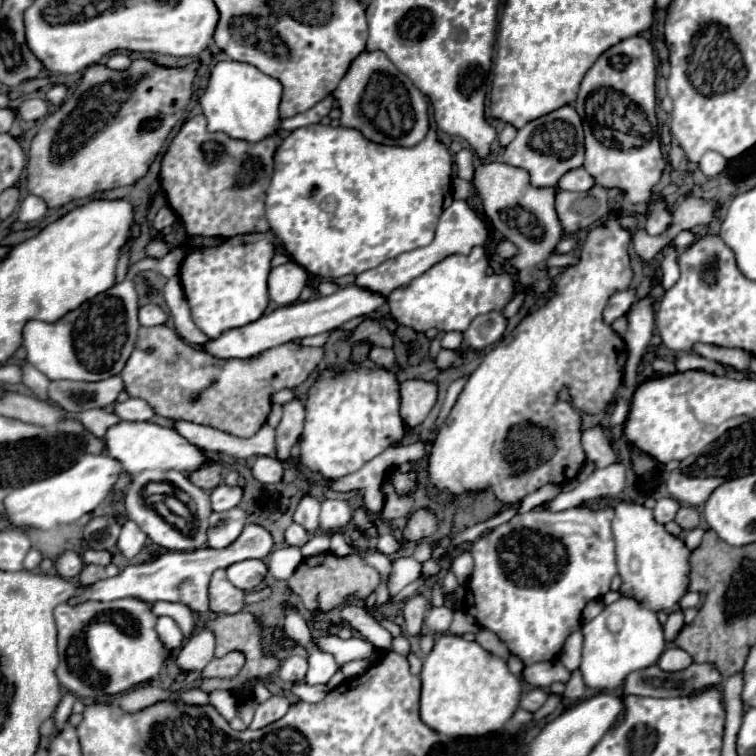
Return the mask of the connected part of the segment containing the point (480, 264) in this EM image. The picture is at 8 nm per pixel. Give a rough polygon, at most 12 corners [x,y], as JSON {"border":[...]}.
{"border":[[483,247],[449,255],[387,297],[397,325],[465,333],[513,297]]}

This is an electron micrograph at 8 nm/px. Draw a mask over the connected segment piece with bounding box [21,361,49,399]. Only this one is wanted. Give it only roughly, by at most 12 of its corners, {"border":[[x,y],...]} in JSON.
{"border":[[21,363],[23,385],[47,399],[49,379],[31,363]]}

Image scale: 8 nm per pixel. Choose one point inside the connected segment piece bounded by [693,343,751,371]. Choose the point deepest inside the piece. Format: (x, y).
(737, 358)

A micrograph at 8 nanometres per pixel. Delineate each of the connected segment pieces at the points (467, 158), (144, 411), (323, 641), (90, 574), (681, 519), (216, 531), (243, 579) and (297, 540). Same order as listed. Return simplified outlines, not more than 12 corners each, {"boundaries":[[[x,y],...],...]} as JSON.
{"boundaries":[[[461,149],[455,155],[457,175],[471,181],[473,151]],[[129,397],[115,413],[125,421],[149,421],[155,415],[147,401]],[[313,637],[313,645],[331,653],[339,667],[369,659],[373,645],[361,637]],[[85,565],[79,581],[95,581],[115,577],[117,565]],[[681,507],[675,523],[683,531],[699,525],[699,515],[693,507]],[[241,507],[211,513],[209,547],[223,549],[241,535]],[[255,559],[227,567],[227,579],[243,591],[259,587],[267,573]],[[291,523],[285,531],[289,545],[303,547],[309,533],[301,525]]]}

